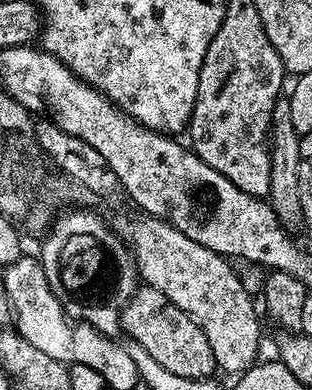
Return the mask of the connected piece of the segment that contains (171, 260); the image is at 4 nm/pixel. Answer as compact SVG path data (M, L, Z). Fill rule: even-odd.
M143 215L142 220L122 216L113 221L112 227L131 254L138 267L138 275L149 287L160 290L168 302L180 306L204 330L208 346L212 346L214 363L219 369L233 374L241 374L259 359L258 356L258 316L254 313L251 289L247 288L243 277L234 273L227 257L192 242L188 234L180 234L166 220Z

